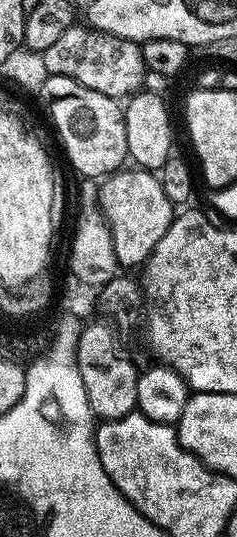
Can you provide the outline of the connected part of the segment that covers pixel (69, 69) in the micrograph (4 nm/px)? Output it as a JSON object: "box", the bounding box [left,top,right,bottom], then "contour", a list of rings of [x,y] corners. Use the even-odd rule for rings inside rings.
{"box":[43,23,147,99],"contour":[[[74,23],[63,31],[59,39],[51,47],[47,47],[43,54],[49,75],[70,77],[91,91],[99,91],[118,99],[128,98],[138,92],[147,72],[140,44],[113,34],[101,33],[79,23]]]}

